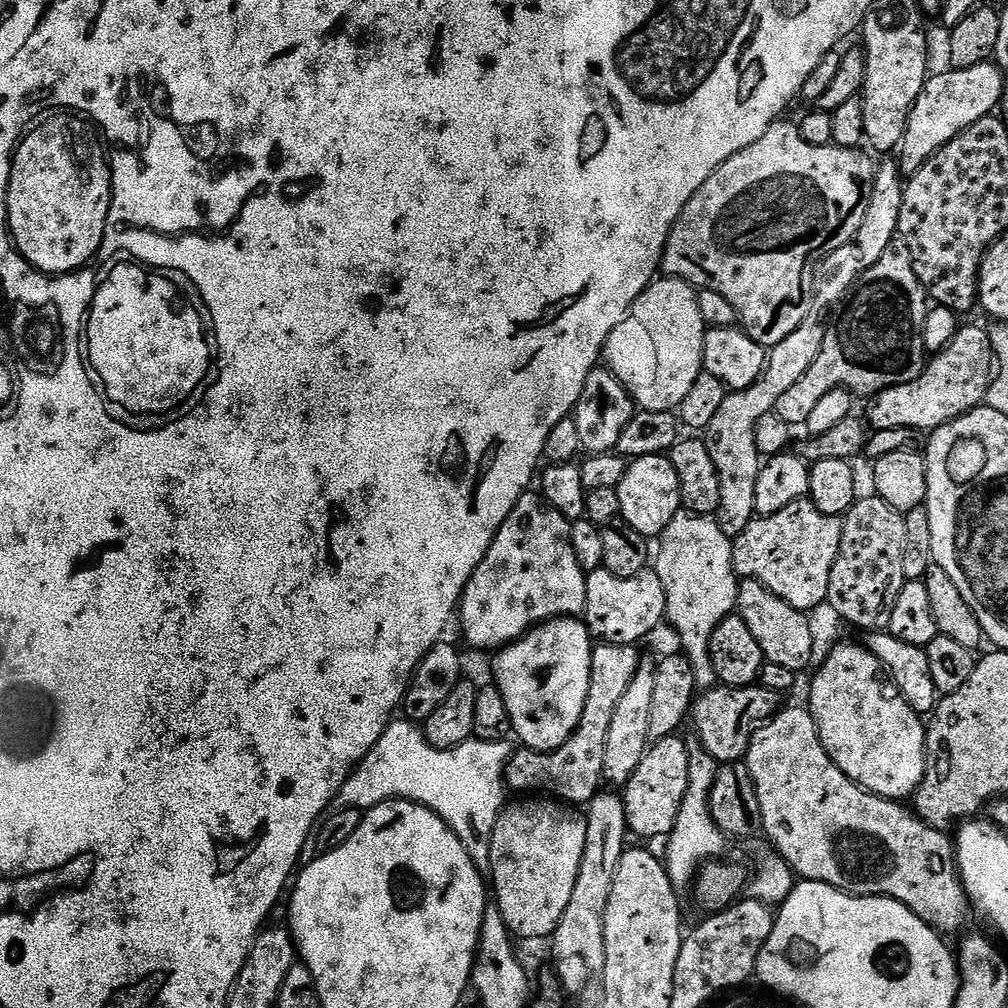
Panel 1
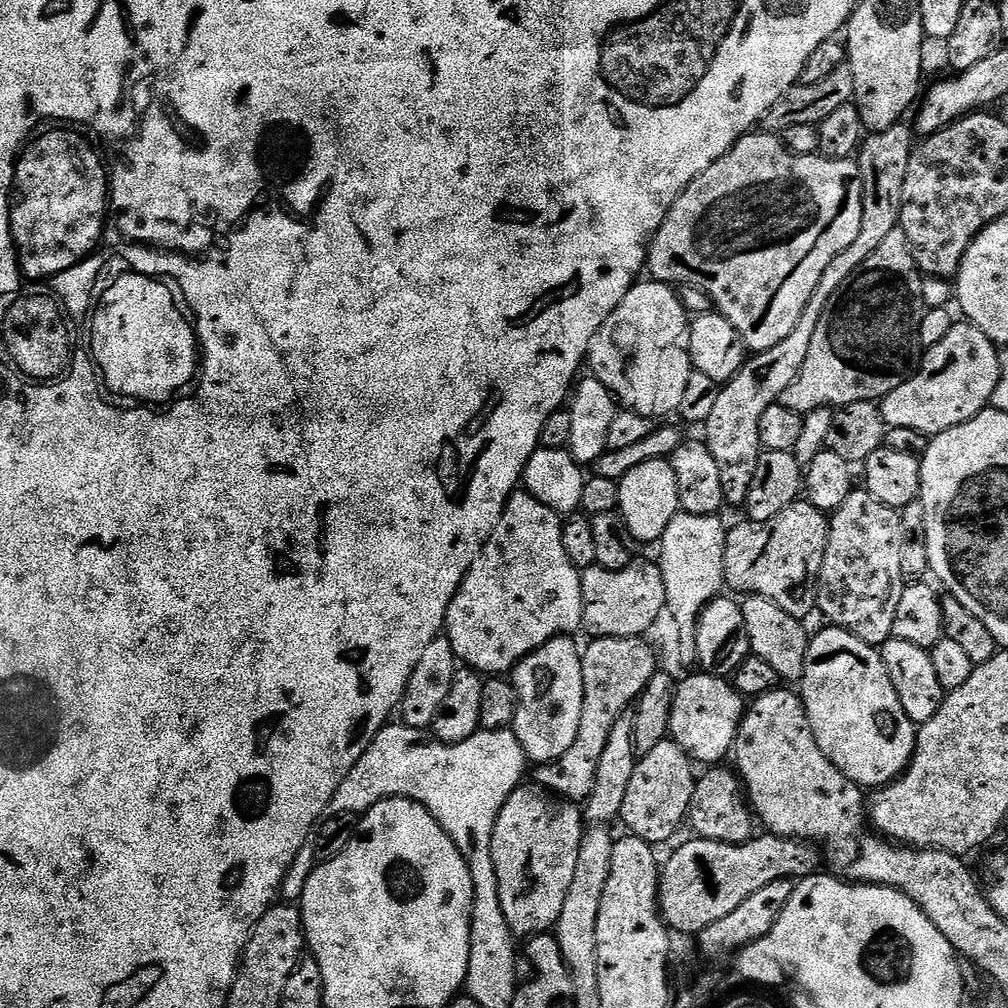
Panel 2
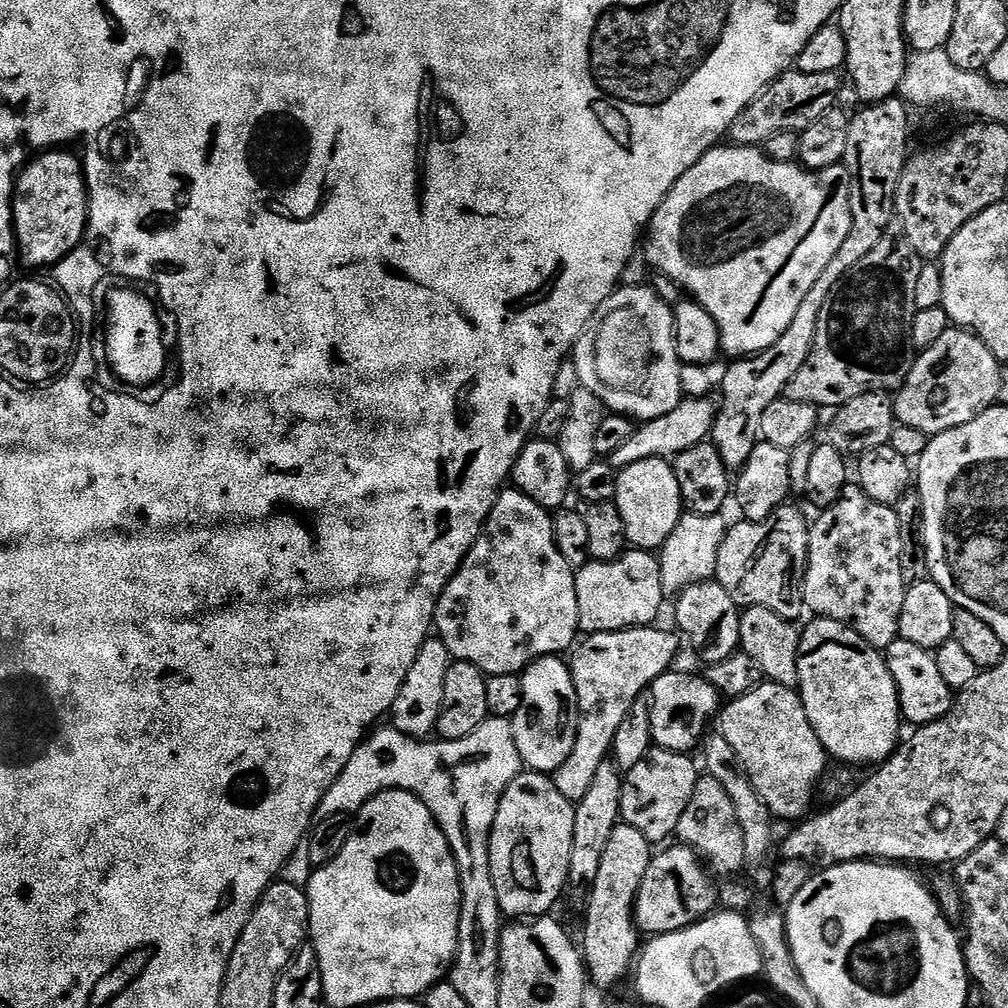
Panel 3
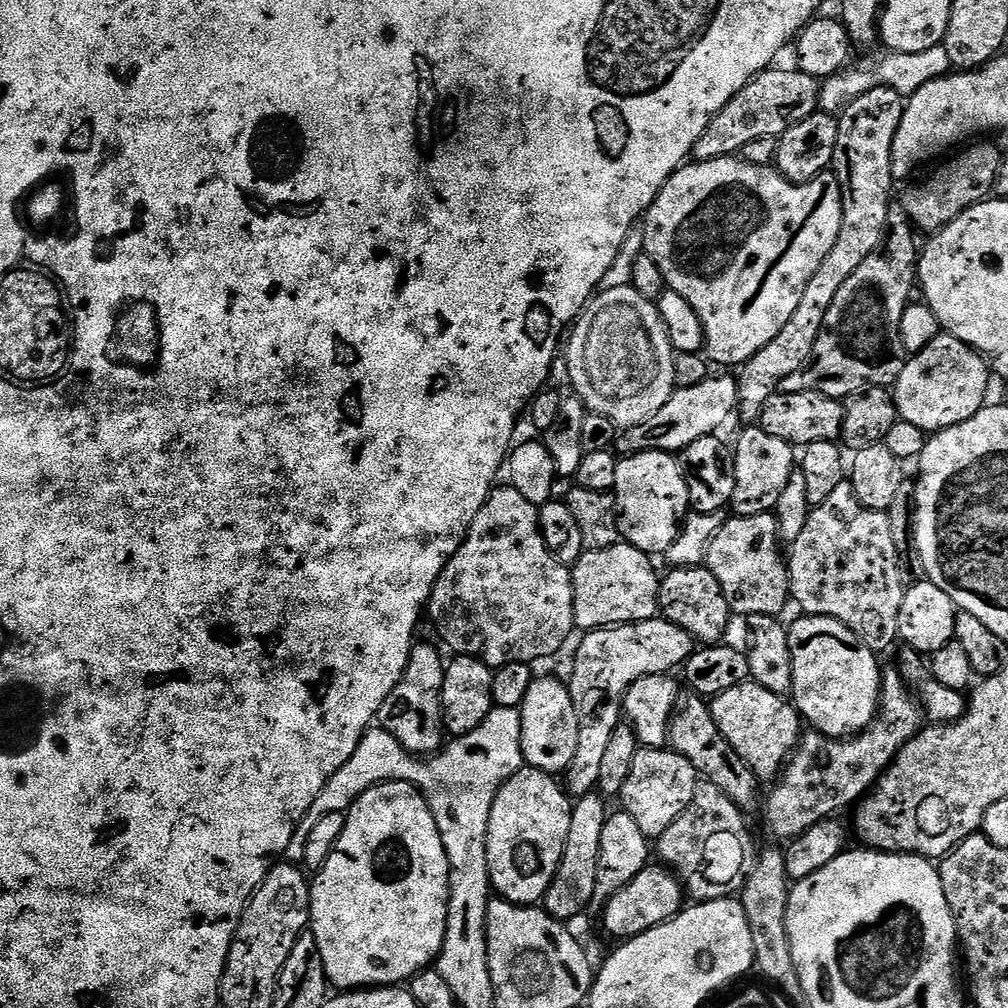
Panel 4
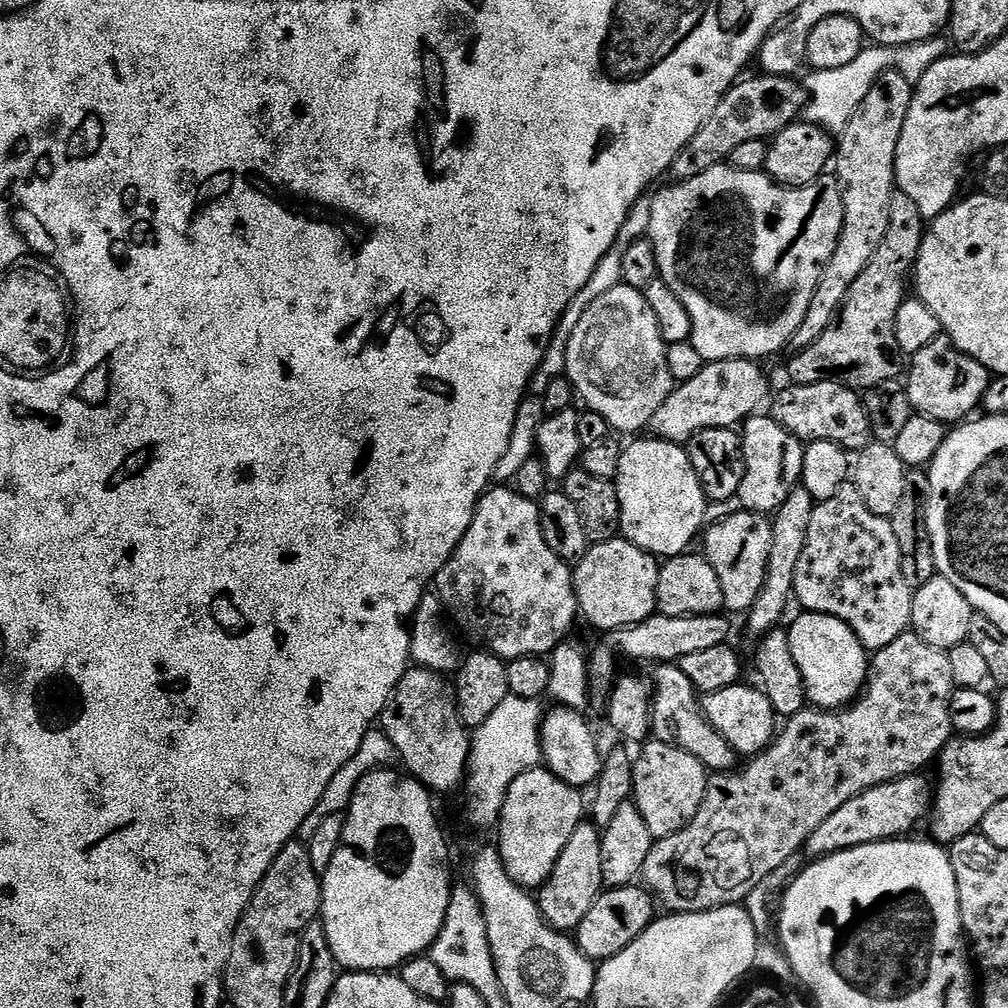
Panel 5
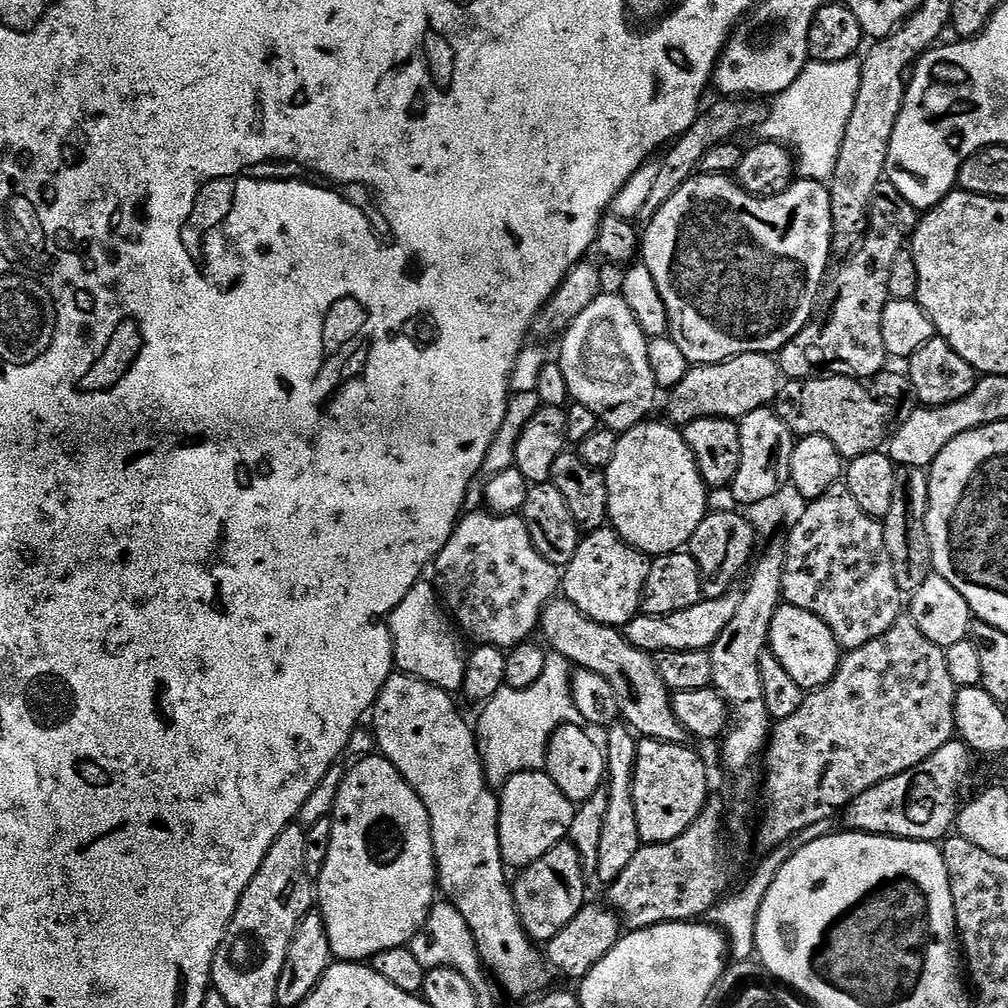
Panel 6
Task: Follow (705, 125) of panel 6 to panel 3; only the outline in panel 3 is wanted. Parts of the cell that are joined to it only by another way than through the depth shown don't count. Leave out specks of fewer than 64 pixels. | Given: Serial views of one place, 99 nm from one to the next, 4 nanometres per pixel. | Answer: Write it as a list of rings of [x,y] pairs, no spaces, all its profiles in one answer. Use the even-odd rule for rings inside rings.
[[[789,70],[783,72],[776,81],[768,88],[763,88],[734,118],[734,122],[728,128],[727,139],[733,145],[742,148],[755,148],[762,146],[774,134],[786,134],[787,132],[801,133],[804,129],[810,127],[822,114],[826,114],[831,108],[837,107],[840,96],[840,72],[831,72],[830,74],[806,74],[799,70]]]

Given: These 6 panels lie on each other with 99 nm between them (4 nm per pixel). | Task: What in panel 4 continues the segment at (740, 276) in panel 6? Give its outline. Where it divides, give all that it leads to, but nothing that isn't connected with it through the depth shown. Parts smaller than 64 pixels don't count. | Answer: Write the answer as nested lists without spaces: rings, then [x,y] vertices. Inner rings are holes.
[[[739,155],[723,156],[717,160],[702,160],[699,162],[685,163],[683,168],[677,172],[666,182],[666,186],[662,186],[662,190],[658,194],[658,198],[654,198],[652,205],[648,207],[647,212],[642,217],[642,235],[644,238],[644,250],[650,257],[654,258],[654,262],[658,266],[658,270],[662,270],[662,278],[665,285],[671,291],[682,294],[682,298],[686,298],[686,302],[690,302],[690,306],[694,306],[694,314],[698,314],[698,318],[702,318],[702,330],[704,331],[704,347],[707,359],[713,365],[716,364],[736,364],[742,366],[750,358],[754,358],[754,354],[758,354],[758,350],[762,350],[762,346],[766,346],[770,342],[774,342],[774,338],[778,338],[778,334],[782,330],[782,326],[786,326],[786,322],[790,322],[790,318],[794,315],[794,310],[798,310],[798,302],[802,302],[802,294],[806,291],[806,286],[810,283],[810,278],[814,278],[814,273],[818,271],[818,266],[822,266],[822,258],[826,258],[826,254],[830,254],[830,250],[834,250],[834,242],[838,242],[838,230],[842,230],[842,194],[840,193],[840,183],[836,177],[835,171],[829,170],[822,176],[815,176],[813,180],[808,180],[804,184],[793,184],[781,172],[777,172],[772,166],[758,166],[750,163],[749,160],[741,158]]]

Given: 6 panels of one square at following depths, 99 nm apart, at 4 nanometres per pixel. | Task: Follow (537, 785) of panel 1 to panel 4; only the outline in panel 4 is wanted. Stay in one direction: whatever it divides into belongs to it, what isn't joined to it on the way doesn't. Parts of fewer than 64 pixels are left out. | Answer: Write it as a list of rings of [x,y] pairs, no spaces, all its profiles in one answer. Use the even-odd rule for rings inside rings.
[[[663,618],[643,620],[637,624],[619,624],[616,628],[598,628],[583,633],[572,664],[572,680],[567,681],[574,710],[578,714],[578,754],[566,773],[569,797],[590,796],[597,791],[598,773],[604,752],[614,730],[622,723],[624,695],[638,678],[662,676],[679,669],[694,651],[690,633]]]

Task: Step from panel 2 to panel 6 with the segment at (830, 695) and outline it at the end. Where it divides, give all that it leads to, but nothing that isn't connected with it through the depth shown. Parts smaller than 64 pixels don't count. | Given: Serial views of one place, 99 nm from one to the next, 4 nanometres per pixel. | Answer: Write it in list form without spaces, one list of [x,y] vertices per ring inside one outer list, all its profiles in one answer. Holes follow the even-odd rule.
[[[781,603],[780,609],[774,614],[774,620],[770,622],[768,648],[774,654],[774,658],[778,658],[778,662],[782,662],[786,674],[790,674],[790,678],[794,678],[794,682],[798,682],[798,686],[805,690],[820,688],[835,678],[842,659],[840,644],[834,638],[830,628],[826,626],[826,622],[822,622],[822,618],[818,618],[806,610],[798,610],[793,604]]]

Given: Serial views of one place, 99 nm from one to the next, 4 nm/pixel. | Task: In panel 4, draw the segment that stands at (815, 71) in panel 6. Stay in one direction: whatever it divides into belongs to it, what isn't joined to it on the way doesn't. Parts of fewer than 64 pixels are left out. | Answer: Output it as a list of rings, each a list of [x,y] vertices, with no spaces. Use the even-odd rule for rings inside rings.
[[[942,46],[922,50],[922,54],[888,52],[873,68],[852,66],[837,75],[827,77],[820,86],[820,108],[833,114],[839,113],[846,102],[856,100],[875,88],[893,88],[899,96],[907,98],[922,90],[926,82],[937,80],[940,76],[947,76],[949,72],[950,65],[946,58],[946,50]]]

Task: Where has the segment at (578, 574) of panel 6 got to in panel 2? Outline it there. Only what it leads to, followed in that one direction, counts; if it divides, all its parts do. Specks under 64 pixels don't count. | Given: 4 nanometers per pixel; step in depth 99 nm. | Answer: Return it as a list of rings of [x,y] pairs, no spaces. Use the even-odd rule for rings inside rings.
[[[589,566],[583,569],[580,578],[580,623],[583,631],[589,632],[589,637],[603,638],[640,638],[652,628],[652,623],[665,611],[664,584],[659,571],[655,567],[636,568],[629,566],[622,570],[606,570],[599,566]]]

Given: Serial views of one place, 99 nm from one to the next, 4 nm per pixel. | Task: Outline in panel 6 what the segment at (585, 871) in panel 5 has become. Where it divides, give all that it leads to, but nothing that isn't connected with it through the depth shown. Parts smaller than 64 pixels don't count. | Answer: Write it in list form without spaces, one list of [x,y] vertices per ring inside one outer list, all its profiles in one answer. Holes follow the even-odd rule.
[[[569,839],[554,845],[538,862],[530,862],[530,866],[519,869],[520,876],[511,885],[512,897],[518,910],[518,918],[526,930],[526,934],[533,942],[547,942],[584,909],[586,897],[584,897],[584,862],[581,860],[578,850]]]

